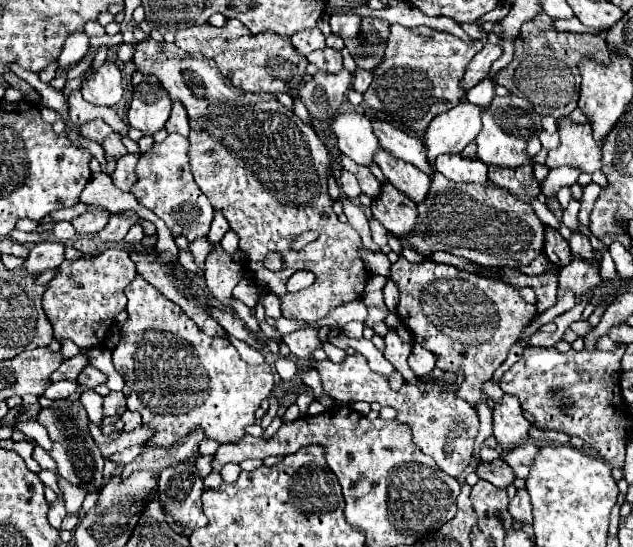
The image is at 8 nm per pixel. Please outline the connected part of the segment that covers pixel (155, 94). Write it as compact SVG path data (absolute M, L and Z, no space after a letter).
M139 71L133 73L133 89L133 101L127 111L129 125L143 131L145 135L153 135L163 129L169 119L169 93L165 93L157 77L143 75Z

